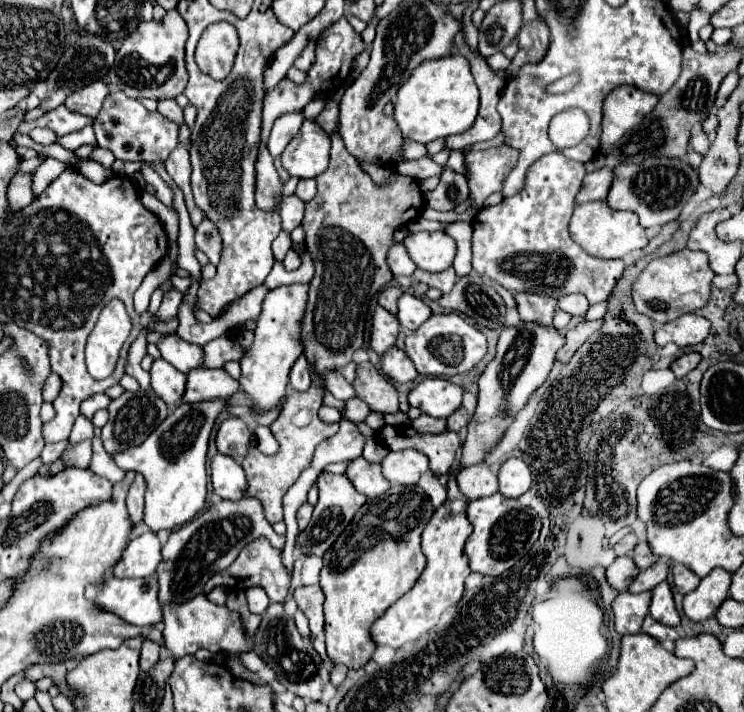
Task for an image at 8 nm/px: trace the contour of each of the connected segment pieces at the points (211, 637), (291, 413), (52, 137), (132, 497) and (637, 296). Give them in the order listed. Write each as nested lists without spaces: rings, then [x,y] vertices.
[[[198,594],[188,602],[170,602],[162,606],[164,610],[164,646],[174,658],[182,658],[184,654],[196,654],[196,650],[206,648],[210,652],[228,652],[238,654],[252,650],[252,644],[246,644],[246,634],[242,628],[242,620],[236,612],[230,612],[226,606],[216,606],[206,596]]]
[[[312,384],[306,392],[288,394],[284,398],[284,402],[282,402],[280,416],[270,426],[274,438],[280,444],[278,454],[262,456],[260,452],[250,450],[248,456],[242,462],[242,468],[244,468],[246,476],[248,476],[248,496],[258,498],[262,502],[266,520],[270,524],[282,520],[282,496],[296,482],[296,478],[302,474],[302,470],[306,470],[310,466],[316,446],[324,438],[330,438],[332,434],[336,434],[336,430],[338,430],[338,424],[326,424],[326,422],[322,422],[318,418],[318,408],[322,406],[324,392],[326,392],[324,386]]]
[[[34,128],[28,136],[38,144],[54,144],[58,140],[56,134],[52,134],[50,130],[44,130],[44,128]]]
[[[136,474],[136,480],[134,480],[134,484],[130,488],[130,494],[128,494],[128,514],[130,514],[130,520],[132,520],[134,526],[144,516],[144,490],[146,490],[144,476]]]
[[[678,250],[674,254],[654,258],[644,272],[634,280],[632,286],[632,300],[640,314],[654,318],[660,324],[676,320],[686,312],[694,312],[702,308],[710,298],[710,284],[714,272],[708,266],[708,256],[704,252],[692,250]]]

